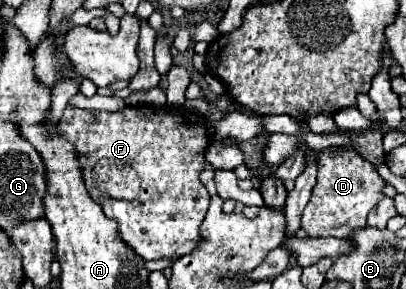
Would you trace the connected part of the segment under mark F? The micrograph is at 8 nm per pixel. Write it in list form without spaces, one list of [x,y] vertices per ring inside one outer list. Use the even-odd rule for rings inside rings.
[[[152,105],[126,107],[116,113],[68,107],[62,117],[66,119],[58,123],[58,133],[76,147],[78,161],[84,163],[82,179],[86,189],[90,197],[102,205],[104,215],[118,223],[120,239],[144,261],[174,259],[192,253],[202,241],[200,225],[210,201],[206,187],[198,179],[200,171],[206,167],[206,149],[210,145],[206,119],[192,113],[192,121],[182,121],[170,109]]]

